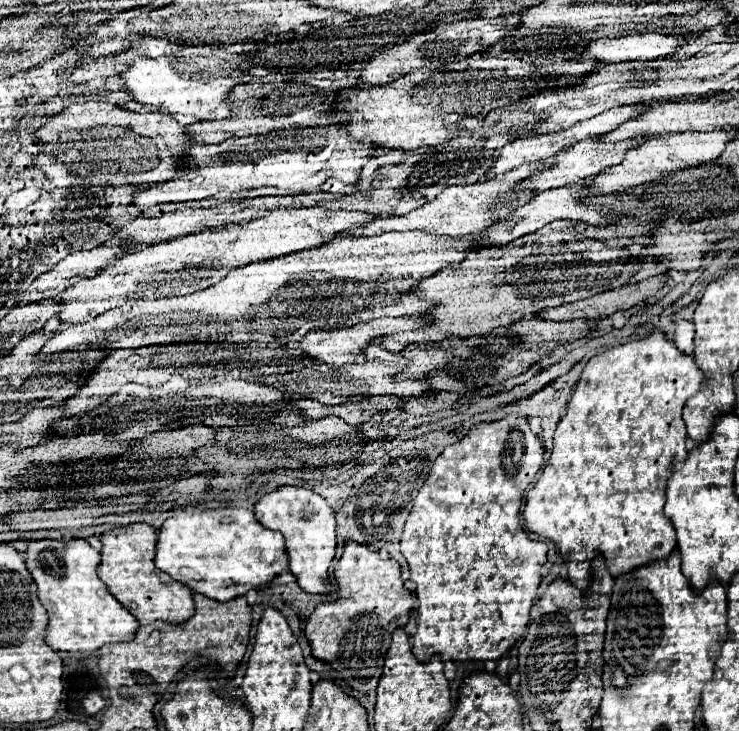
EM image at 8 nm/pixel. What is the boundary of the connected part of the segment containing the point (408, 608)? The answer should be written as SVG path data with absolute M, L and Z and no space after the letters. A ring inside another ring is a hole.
M348 542L344 546L342 558L336 564L334 576L338 582L338 600L316 606L306 622L306 636L316 660L336 660L336 652L340 652L340 640L344 640L344 632L352 628L352 620L356 620L356 616L376 616L376 624L384 628L384 636L408 624L410 612L414 610L414 598L404 588L396 560L382 560L380 554L370 546Z

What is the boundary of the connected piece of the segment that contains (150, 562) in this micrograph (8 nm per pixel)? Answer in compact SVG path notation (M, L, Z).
M132 524L126 528L112 530L102 536L102 564L98 568L100 580L106 584L110 594L138 618L140 626L152 624L156 620L168 624L182 624L194 616L194 598L188 586L172 580L168 574L156 570L154 550L156 550L156 530L148 524Z

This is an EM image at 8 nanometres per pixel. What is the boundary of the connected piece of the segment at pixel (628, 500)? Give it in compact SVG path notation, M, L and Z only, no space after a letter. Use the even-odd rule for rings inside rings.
M652 332L652 334L646 334L644 338L640 338L636 342L628 342L628 344L610 348L604 354L598 354L596 358L590 358L590 362L586 364L586 368L582 372L582 378L578 380L578 384L574 388L572 400L568 404L568 412L560 420L560 424L556 428L554 448L552 448L550 460L546 462L538 482L528 492L528 500L526 500L524 512L522 512L524 526L530 532L534 532L534 534L538 534L538 536L542 536L546 540L552 540L556 544L558 552L562 554L564 562L568 564L568 580L578 590L586 592L590 588L590 584L592 584L592 566L590 566L590 562L596 556L604 556L610 576L616 578L616 576L624 576L624 572L632 572L632 568L640 568L640 564L652 564L656 560L666 560L672 554L672 550L676 548L676 532L674 532L670 520L664 516L666 482L668 482L668 476L672 476L672 472L680 470L680 464L684 464L684 460L688 456L688 450L686 450L686 438L688 436L686 436L686 428L684 428L684 420L682 420L682 408L684 408L686 400L700 390L700 386L702 386L702 372L696 366L694 358L682 354L676 348L676 344L662 332Z

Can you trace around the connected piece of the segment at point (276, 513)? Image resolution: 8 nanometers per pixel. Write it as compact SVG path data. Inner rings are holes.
M282 486L276 492L270 492L260 498L254 506L256 520L270 528L278 530L286 538L286 552L290 558L290 572L296 576L300 588L310 594L330 594L334 586L330 582L330 564L336 556L336 514L328 502L312 490Z

